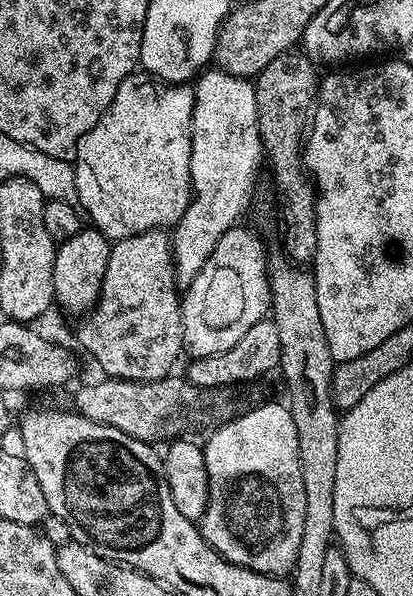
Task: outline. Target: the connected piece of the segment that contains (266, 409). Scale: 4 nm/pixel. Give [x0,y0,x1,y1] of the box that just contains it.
[201,402,305,576]

